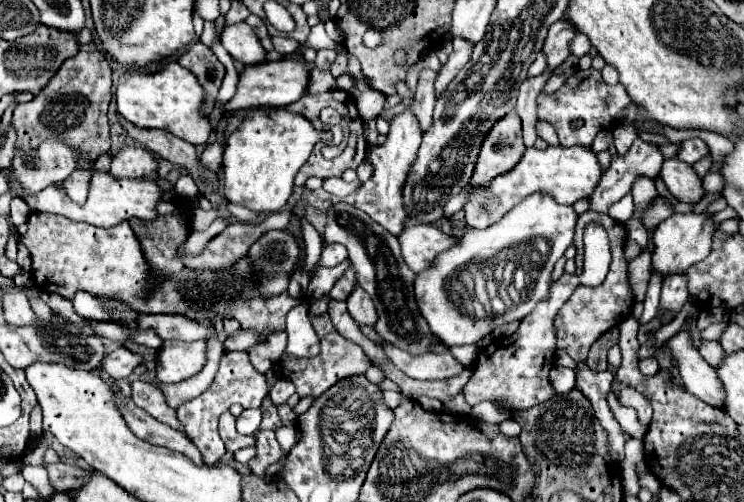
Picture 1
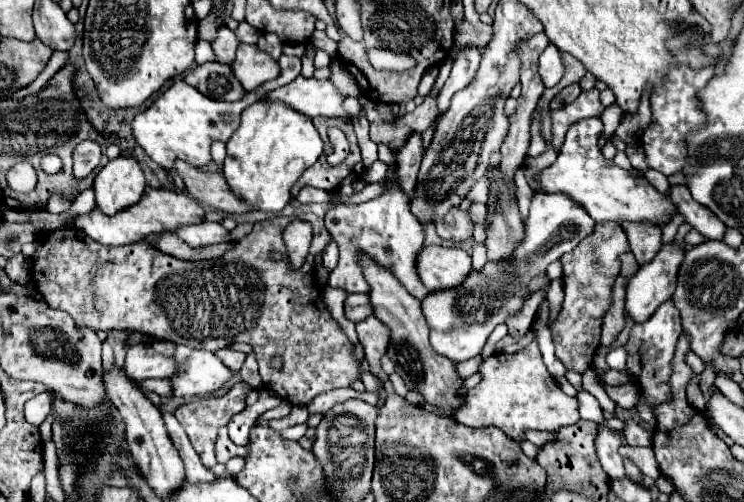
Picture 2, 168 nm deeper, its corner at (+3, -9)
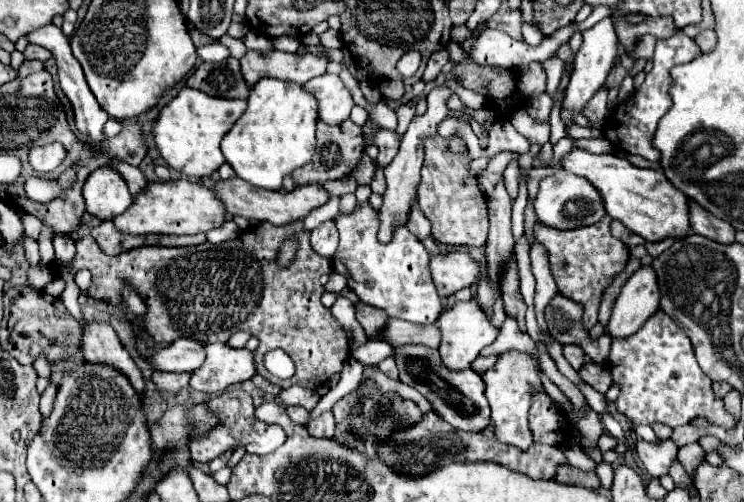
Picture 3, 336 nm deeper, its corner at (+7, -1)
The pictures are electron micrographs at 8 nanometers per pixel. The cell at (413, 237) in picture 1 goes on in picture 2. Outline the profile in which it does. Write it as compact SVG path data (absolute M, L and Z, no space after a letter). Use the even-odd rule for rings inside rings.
M426 246L418 256L418 276L430 292L458 288L468 278L468 274L470 274L470 256L462 248Z

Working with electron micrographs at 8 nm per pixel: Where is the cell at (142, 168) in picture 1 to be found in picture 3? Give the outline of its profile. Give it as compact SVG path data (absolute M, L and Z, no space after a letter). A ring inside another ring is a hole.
M102 166L90 174L84 186L86 212L98 220L110 220L132 204L126 180L114 166Z

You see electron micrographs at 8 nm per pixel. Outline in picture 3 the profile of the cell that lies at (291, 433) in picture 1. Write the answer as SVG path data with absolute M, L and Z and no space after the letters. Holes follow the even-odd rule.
M324 412L322 416L318 416L316 420L310 420L306 424L308 432L316 438L330 438L334 434L334 426L336 426L336 422L334 422L332 412Z

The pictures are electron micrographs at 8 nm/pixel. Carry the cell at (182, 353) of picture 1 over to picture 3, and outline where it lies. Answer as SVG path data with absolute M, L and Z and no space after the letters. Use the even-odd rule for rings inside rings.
M216 342L206 344L206 360L204 364L192 372L190 388L214 394L222 392L230 384L250 380L256 374L252 352L246 348L230 348L228 344Z

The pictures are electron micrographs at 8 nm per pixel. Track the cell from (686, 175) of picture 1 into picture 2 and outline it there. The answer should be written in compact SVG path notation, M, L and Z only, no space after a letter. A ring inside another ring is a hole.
M672 186L670 198L676 204L678 212L684 216L684 220L698 230L706 240L722 240L726 234L726 226L702 204L698 204L686 186Z

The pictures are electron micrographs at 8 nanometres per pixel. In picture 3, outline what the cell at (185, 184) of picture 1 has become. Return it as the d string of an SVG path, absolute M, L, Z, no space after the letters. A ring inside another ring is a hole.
M182 86L178 96L172 98L152 122L152 136L160 156L174 170L184 172L186 176L204 178L216 172L224 164L220 152L220 140L228 128L242 116L246 110L246 100L226 100L208 96L190 86Z

